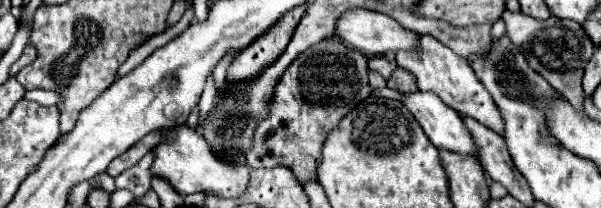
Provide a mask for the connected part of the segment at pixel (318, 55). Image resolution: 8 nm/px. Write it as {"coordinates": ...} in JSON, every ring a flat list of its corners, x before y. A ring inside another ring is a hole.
{"coordinates":[[326,38,304,50,280,76,276,94,272,94,268,118,258,120,252,150,246,150,250,168,288,166,300,184,316,180,320,150,328,130,334,130,352,108,372,94,368,84,366,54,344,46,338,38]]}

